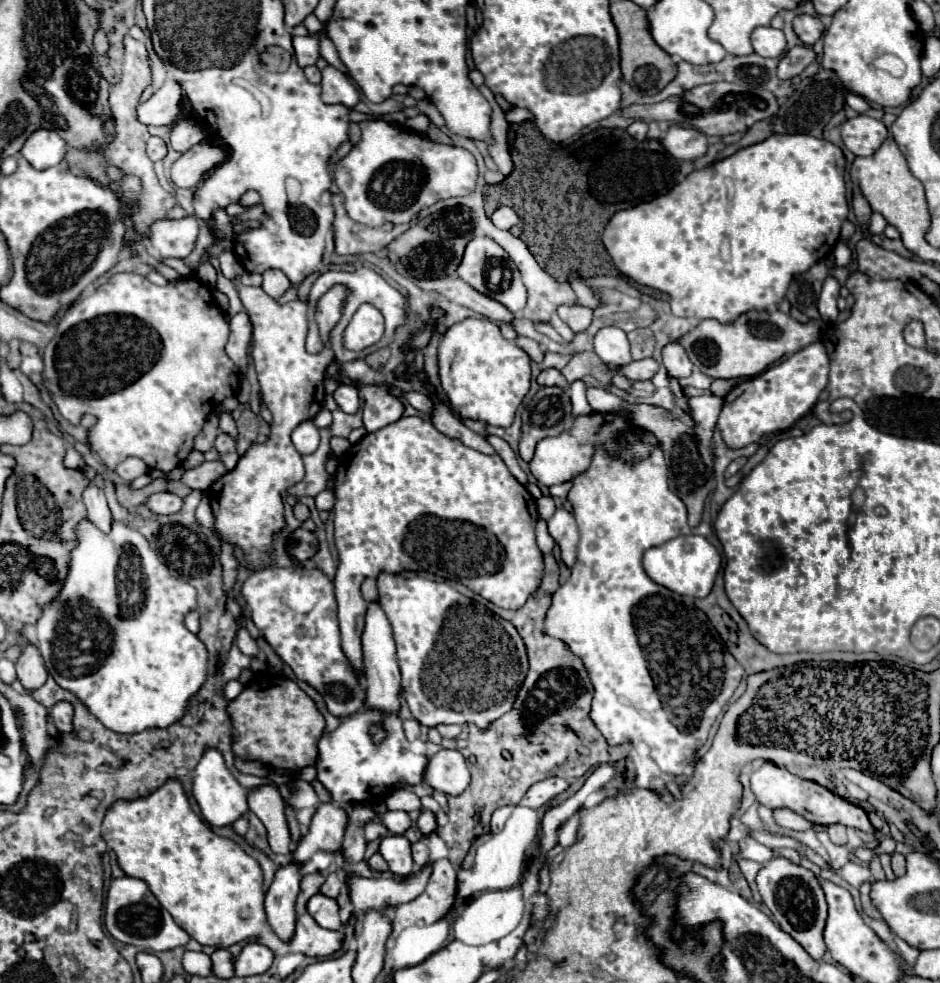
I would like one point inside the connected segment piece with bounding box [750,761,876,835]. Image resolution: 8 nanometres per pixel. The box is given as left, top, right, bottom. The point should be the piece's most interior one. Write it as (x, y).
(775, 787)

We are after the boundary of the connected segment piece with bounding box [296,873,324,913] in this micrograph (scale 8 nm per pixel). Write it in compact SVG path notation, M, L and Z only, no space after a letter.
M312 873L312 875L302 877L300 895L298 895L298 901L296 901L296 913L298 913L298 909L302 909L302 907L308 903L308 899L310 899L312 895L316 895L316 893L320 891L322 883L324 883L324 877L322 877L320 873Z

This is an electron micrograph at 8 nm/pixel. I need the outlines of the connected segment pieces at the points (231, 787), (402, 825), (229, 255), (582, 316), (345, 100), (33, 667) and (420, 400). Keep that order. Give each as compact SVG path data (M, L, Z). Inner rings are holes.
M206 749L204 757L200 759L198 767L194 769L194 781L192 781L192 797L196 799L202 819L212 827L226 827L232 825L236 819L244 817L248 813L246 803L246 789L230 775L230 771L224 765L222 755L216 749Z
M386 811L384 815L378 815L378 817L382 819L382 823L384 823L392 833L398 833L398 835L402 835L402 833L412 825L408 813L404 813L404 811Z
M232 251L220 253L218 259L220 259L220 269L222 269L222 273L224 273L228 279L234 279L234 277L238 277L238 275L244 273L244 265L236 259L236 255L234 255Z
M572 305L572 307L560 307L558 311L560 319L574 331L574 333L582 333L590 327L592 323L592 309L582 307L582 305Z
M328 65L322 71L322 101L324 103L342 103L348 109L352 109L358 99L360 99L360 91L358 87L348 79L348 75L344 75L340 69Z
M26 645L22 649L20 659L16 661L16 673L18 673L20 683L28 691L34 691L46 683L48 673L46 673L44 661L42 661L42 655L38 653L38 649L34 645Z
M416 391L406 393L404 397L406 397L408 403L410 403L414 409L418 409L420 413L432 415L432 411L434 411L434 401L432 401L432 397L428 397L428 395L424 395L424 393L416 393Z

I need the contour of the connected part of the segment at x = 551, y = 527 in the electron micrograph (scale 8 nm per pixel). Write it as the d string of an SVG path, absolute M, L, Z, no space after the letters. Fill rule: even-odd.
M564 507L556 509L556 513L548 519L548 531L560 545L564 563L572 567L576 561L576 543L578 543L578 527L574 515Z

